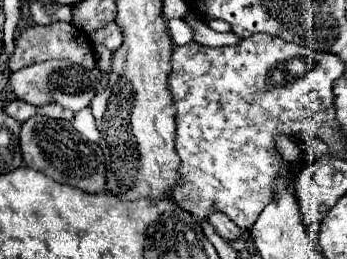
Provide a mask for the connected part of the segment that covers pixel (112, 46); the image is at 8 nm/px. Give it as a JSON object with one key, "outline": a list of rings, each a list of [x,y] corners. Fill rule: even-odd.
{"outline":[[[109,23],[107,27],[97,29],[91,35],[93,35],[93,39],[97,43],[105,45],[109,51],[117,51],[121,47],[121,43],[123,43],[123,31],[121,31],[121,27],[117,23]]]}

